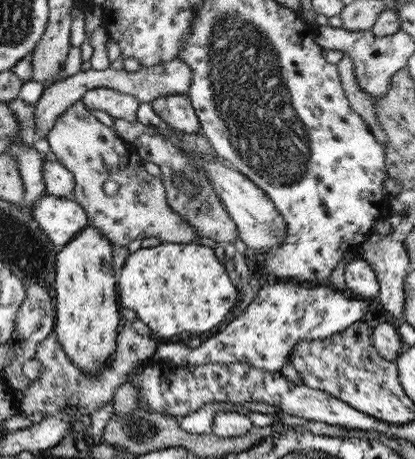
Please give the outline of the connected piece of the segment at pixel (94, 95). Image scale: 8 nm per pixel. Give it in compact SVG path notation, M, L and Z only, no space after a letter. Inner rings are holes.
M106 87L88 89L79 99L88 110L105 111L112 118L135 121L136 109L139 107L137 98Z

